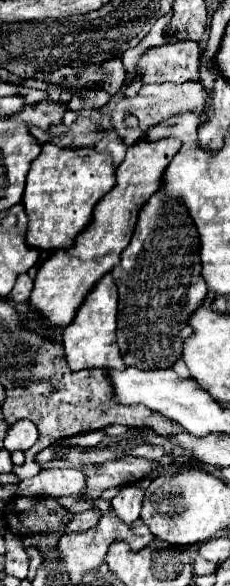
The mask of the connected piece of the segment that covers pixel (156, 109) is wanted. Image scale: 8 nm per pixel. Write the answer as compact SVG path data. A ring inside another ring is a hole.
M187 82L187 84L147 84L141 86L141 90L137 92L137 96L133 98L123 98L117 102L117 106L111 110L109 118L111 118L111 126L117 132L117 136L123 140L123 144L131 146L137 140L141 140L147 134L147 128L161 124L163 120L171 118L173 114L183 114L183 112L199 112L203 108L203 100L207 98L205 88L199 82ZM125 116L135 116L139 120L139 130L129 128L125 124Z

